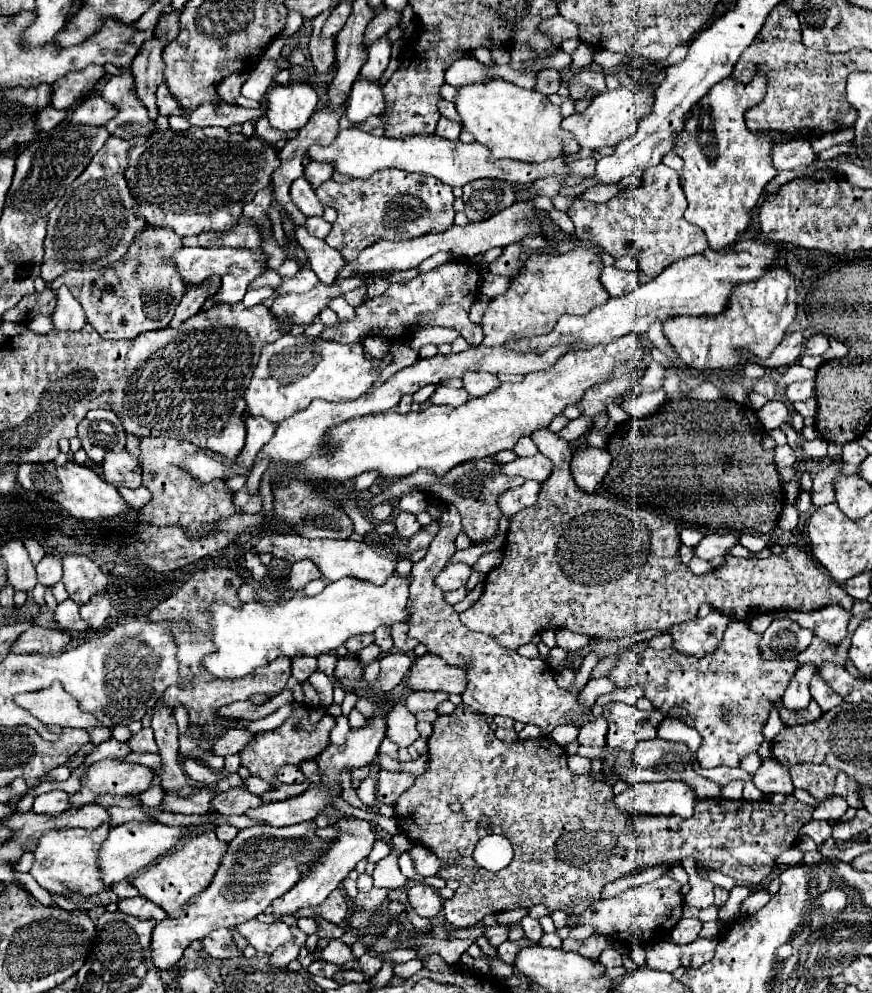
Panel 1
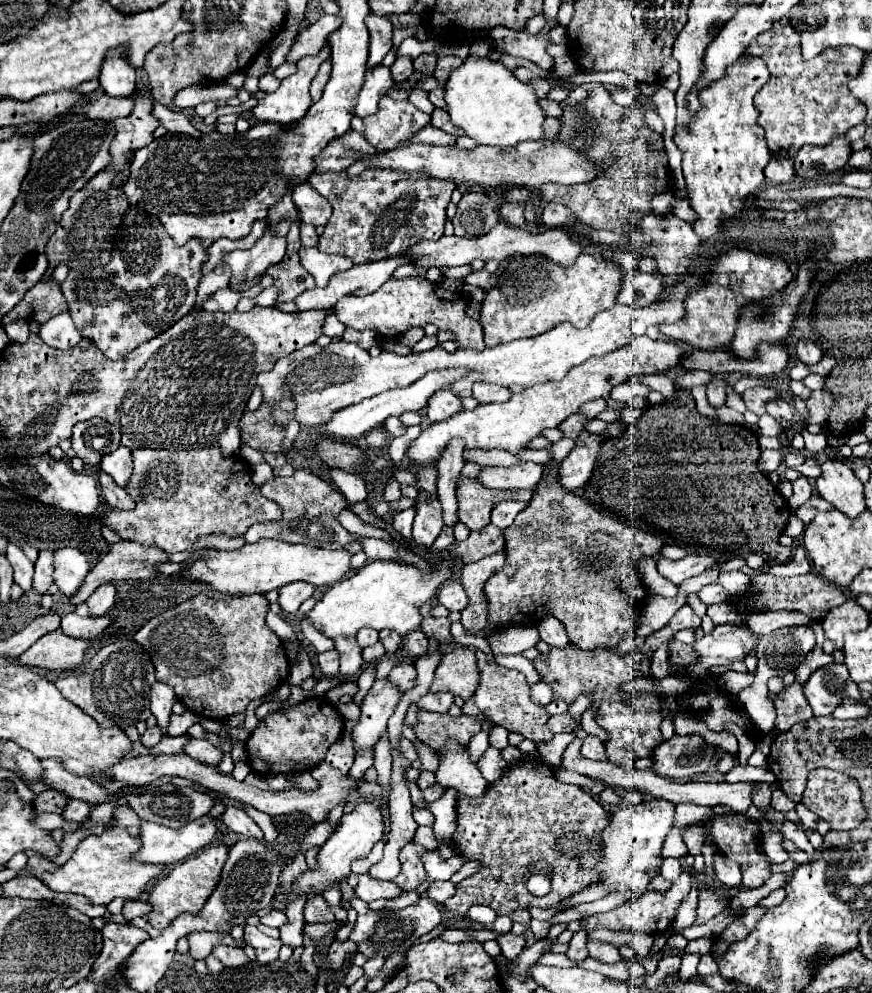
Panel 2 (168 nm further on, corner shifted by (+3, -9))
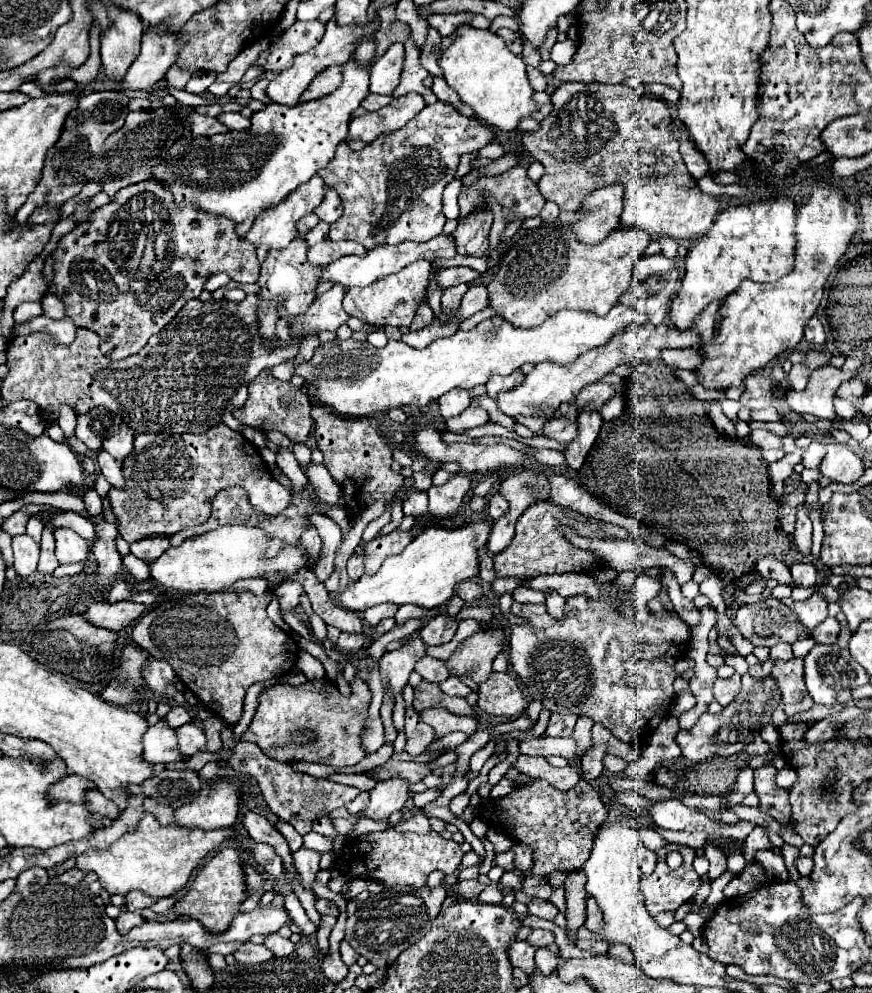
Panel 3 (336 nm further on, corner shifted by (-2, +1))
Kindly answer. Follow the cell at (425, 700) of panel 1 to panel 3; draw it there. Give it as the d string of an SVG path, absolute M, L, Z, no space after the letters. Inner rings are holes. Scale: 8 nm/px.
M448 677L446 681L440 681L438 687L442 689L444 695L450 697L466 697L470 693L470 687L466 687L458 677Z

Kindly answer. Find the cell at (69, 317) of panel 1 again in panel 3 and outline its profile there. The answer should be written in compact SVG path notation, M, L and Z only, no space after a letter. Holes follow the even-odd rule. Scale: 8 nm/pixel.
M46 315L30 319L30 321L22 323L22 325L16 323L16 327L14 327L14 335L26 335L26 333L34 333L34 331L42 331L42 333L50 335L60 345L70 345L74 341L74 337L76 337L78 327L74 325L74 321L70 317L50 319Z

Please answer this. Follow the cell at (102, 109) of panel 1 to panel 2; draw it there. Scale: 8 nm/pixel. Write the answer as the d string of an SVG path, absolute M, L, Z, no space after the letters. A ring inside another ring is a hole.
M103 95L101 99L97 99L91 105L87 117L89 119L113 121L117 117L127 117L131 111L133 111L133 97L129 97L129 99L113 99L109 95Z

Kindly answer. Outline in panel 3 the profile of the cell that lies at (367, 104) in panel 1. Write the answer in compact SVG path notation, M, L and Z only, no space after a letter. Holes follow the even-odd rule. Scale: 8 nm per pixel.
M392 43L388 51L372 63L370 93L392 95L392 91L398 87L398 81L400 81L402 61L404 61L404 45Z

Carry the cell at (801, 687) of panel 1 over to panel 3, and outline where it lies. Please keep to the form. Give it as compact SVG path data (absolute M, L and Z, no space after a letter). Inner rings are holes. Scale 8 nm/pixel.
M828 617L814 633L812 639L820 645L834 645L838 641L838 633L840 633L840 625L834 617Z

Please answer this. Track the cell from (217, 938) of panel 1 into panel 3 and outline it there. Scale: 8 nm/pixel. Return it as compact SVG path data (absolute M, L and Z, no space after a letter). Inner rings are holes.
M250 941L242 943L236 951L234 951L234 957L238 963L242 965L254 965L254 963L262 963L262 961L268 961L272 959L274 955L264 947L264 945L254 945Z

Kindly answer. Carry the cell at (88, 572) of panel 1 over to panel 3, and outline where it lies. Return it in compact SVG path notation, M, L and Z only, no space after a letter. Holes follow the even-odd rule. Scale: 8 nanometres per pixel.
M64 527L56 529L54 537L56 537L56 557L62 565L82 563L92 553L90 543L86 539L82 539L78 533L74 533L72 529L64 529Z

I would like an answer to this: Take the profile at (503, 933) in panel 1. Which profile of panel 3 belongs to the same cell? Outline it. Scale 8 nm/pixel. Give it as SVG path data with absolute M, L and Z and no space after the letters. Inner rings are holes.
M532 929L532 933L528 935L526 941L534 947L544 947L554 941L554 935L552 935L552 931L546 931L546 929Z

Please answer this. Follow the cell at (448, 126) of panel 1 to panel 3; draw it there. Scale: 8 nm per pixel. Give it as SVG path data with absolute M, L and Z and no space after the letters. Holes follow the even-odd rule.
M434 79L432 91L434 91L434 95L436 95L440 101L444 101L444 103L452 103L452 101L456 99L456 93L446 85L444 79Z

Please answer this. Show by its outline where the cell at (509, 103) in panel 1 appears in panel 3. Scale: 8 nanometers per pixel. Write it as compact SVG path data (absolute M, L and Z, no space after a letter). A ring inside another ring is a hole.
M462 25L458 39L442 53L440 67L446 83L458 93L460 101L492 129L514 131L520 119L540 109L532 99L534 89L526 75L526 63L516 57L496 33Z

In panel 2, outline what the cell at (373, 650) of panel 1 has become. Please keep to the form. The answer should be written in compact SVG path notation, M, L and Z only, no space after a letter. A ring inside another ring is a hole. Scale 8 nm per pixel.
M377 641L375 645L371 645L371 647L365 647L363 649L363 659L365 659L365 663L369 665L369 663L377 663L379 659L383 659L387 655L387 651L385 651L385 647L383 647L383 643L381 641Z

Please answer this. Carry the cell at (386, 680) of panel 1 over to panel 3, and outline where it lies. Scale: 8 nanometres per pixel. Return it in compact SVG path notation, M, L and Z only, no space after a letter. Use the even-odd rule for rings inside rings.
M422 657L422 659L418 659L416 665L414 665L414 671L420 673L424 681L436 681L436 683L440 683L440 681L444 681L444 679L450 677L444 661L432 659L432 657Z

